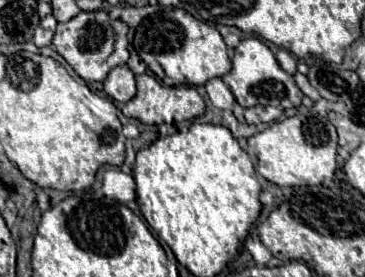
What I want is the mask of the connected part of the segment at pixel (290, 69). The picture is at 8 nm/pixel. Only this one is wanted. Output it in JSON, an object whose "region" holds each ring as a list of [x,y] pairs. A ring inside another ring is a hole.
{"region":[[[280,49],[280,51],[276,53],[276,59],[278,59],[280,67],[282,67],[286,73],[290,73],[290,75],[294,75],[294,73],[296,73],[296,59],[294,59],[288,51]]]}

